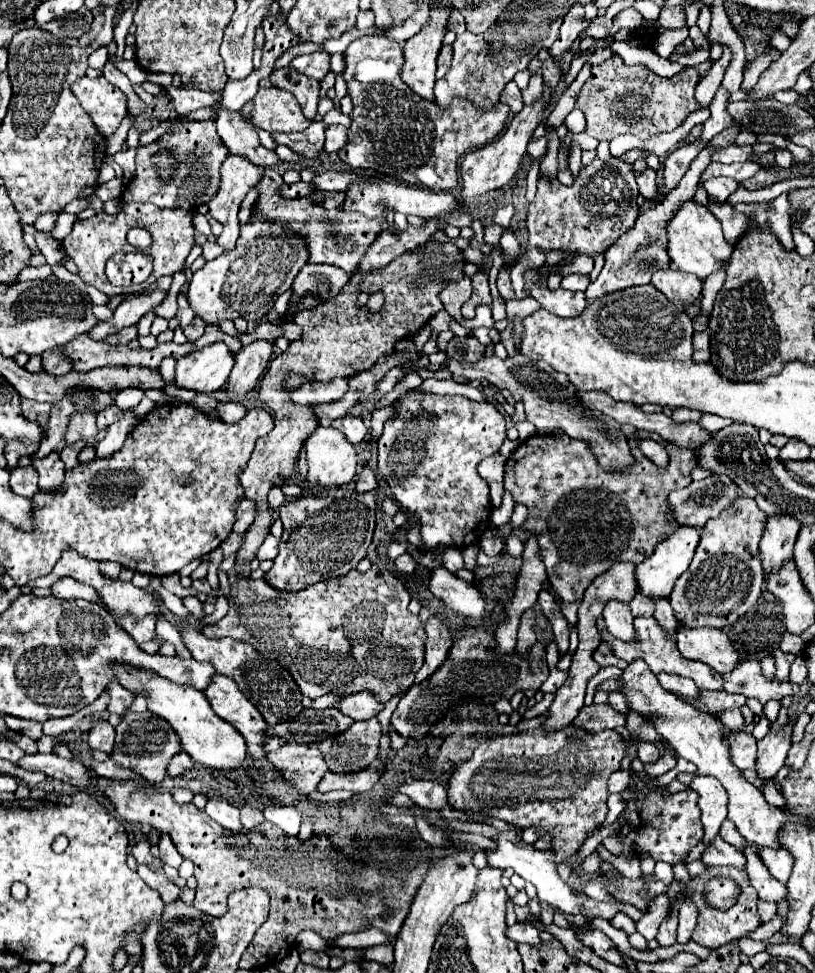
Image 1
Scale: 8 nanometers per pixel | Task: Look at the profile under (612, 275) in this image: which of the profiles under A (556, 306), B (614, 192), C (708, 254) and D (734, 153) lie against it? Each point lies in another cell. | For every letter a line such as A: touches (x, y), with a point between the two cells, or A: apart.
A: touches (586, 298)
B: touches (623, 234)
C: touches (667, 232)
D: touches (718, 149)

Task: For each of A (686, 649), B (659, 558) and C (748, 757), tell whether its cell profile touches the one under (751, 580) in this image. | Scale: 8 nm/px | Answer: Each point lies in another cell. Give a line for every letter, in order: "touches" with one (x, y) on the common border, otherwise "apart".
A: touches (703, 626)
B: touches (689, 563)
C: apart

